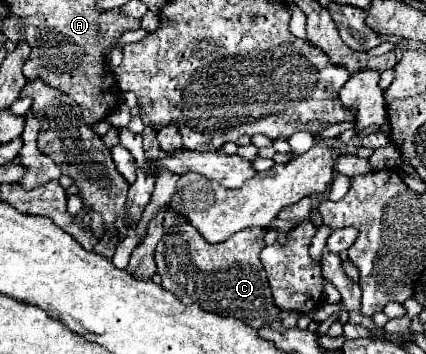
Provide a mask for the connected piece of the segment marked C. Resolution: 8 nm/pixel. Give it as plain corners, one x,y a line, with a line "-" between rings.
170,205
164,207
164,235
156,247
156,265
158,265
158,275
162,277
162,287
168,289
170,293
176,295
178,301
182,301
184,305
198,305
210,313
218,313
222,317
236,317
238,321
244,321
246,325
254,327
254,329
262,329
266,325
270,325
272,321
280,321
280,309
274,305
272,295
270,295
270,287
266,281
266,271
260,263
260,251
266,247
264,243
264,227
248,227
244,231
234,233
232,237
228,237
226,241
212,245
208,243
200,231
196,231
196,227
192,227
192,223
186,217
180,217
180,213
176,213

